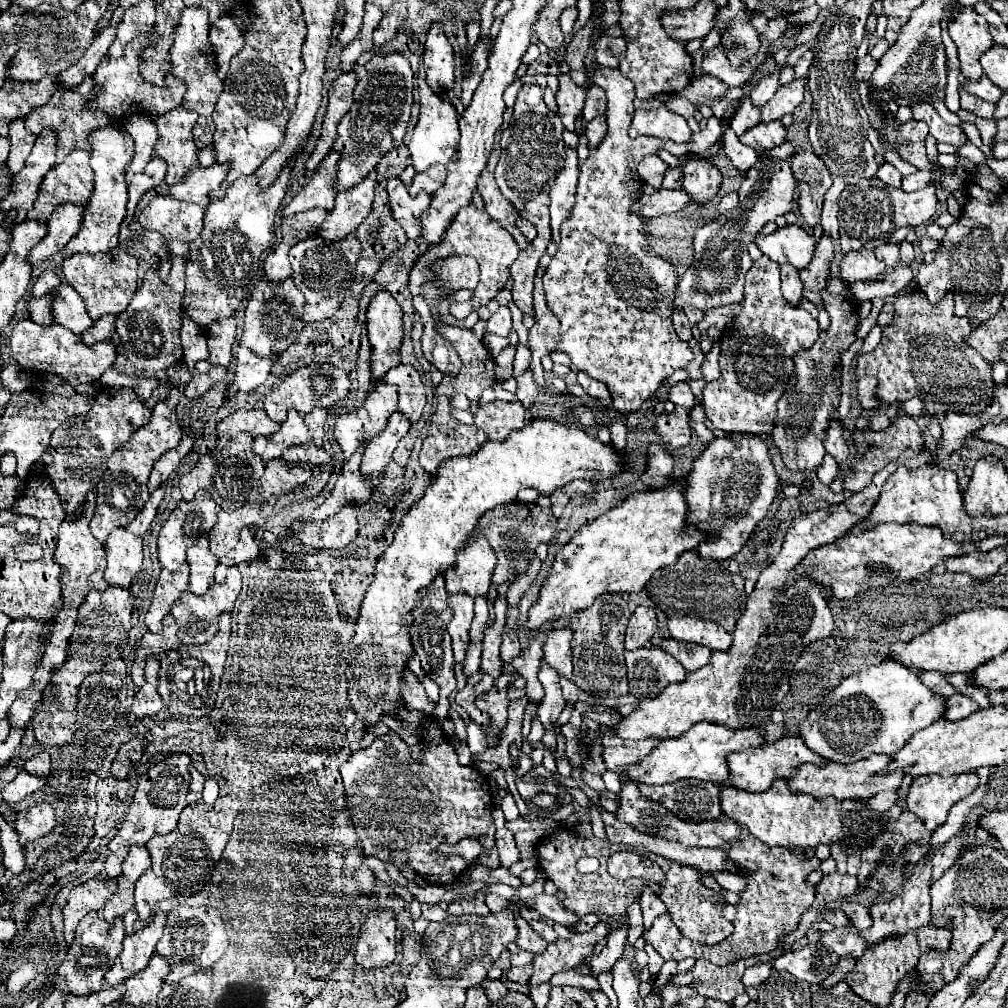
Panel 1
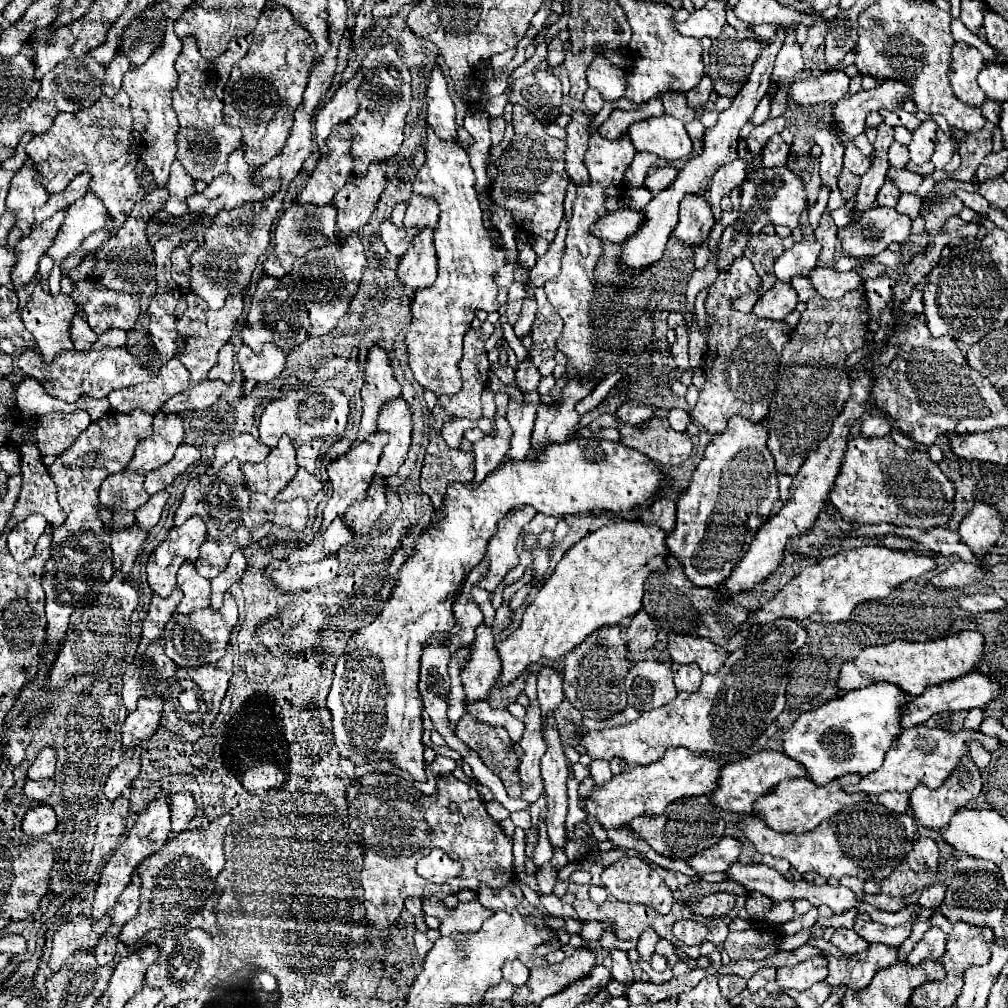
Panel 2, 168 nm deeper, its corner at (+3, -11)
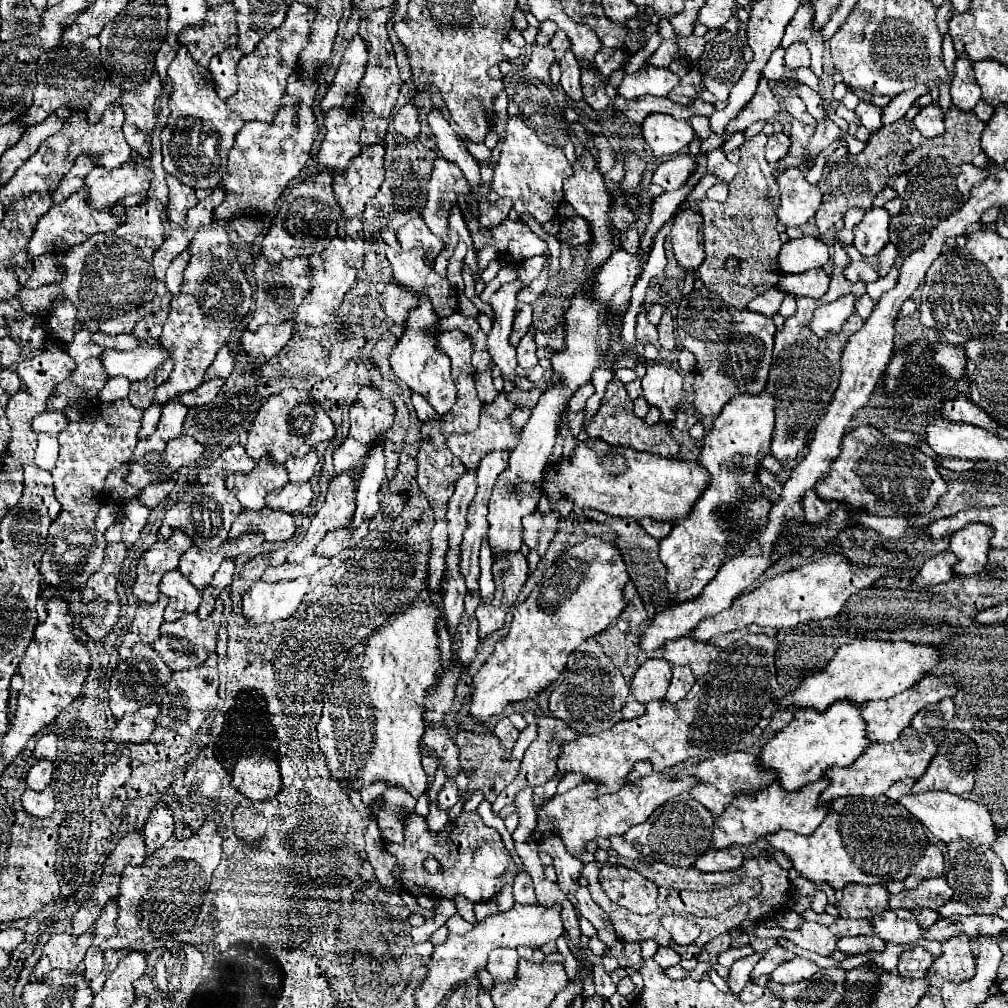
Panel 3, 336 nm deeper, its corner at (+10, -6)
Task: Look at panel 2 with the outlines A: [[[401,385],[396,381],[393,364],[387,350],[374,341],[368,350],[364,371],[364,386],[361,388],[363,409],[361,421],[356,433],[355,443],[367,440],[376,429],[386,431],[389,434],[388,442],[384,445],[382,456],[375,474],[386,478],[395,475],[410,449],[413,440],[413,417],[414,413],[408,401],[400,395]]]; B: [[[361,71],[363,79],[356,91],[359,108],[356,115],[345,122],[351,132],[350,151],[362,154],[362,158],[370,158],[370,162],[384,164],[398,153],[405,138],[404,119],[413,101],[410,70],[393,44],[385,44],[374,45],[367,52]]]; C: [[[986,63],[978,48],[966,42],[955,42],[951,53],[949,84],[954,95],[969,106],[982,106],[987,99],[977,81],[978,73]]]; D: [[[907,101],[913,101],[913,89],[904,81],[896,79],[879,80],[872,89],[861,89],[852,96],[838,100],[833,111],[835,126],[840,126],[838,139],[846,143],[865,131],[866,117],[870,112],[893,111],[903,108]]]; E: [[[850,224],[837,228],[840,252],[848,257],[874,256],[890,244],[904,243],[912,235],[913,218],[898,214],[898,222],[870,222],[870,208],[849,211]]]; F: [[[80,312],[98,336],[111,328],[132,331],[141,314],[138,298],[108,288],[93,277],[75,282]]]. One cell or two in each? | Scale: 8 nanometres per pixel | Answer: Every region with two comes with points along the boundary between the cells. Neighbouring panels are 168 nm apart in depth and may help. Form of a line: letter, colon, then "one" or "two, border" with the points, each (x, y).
A: two, border (400, 395), (390, 398), (379, 409), (376, 419), (377, 428)
B: one
C: one
D: one
E: one
F: one

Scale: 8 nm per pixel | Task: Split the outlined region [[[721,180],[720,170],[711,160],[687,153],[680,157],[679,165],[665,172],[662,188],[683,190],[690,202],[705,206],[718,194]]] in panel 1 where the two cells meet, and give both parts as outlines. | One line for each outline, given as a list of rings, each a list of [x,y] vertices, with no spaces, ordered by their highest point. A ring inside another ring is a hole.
[[[692,153],[683,154],[680,157],[679,165],[674,168],[669,168],[664,175],[662,181],[662,188],[669,190],[682,190],[683,183],[683,167],[686,165],[687,160],[692,156]]]
[[[692,155],[683,167],[682,190],[690,202],[705,206],[717,195],[722,175],[711,160],[702,160]]]

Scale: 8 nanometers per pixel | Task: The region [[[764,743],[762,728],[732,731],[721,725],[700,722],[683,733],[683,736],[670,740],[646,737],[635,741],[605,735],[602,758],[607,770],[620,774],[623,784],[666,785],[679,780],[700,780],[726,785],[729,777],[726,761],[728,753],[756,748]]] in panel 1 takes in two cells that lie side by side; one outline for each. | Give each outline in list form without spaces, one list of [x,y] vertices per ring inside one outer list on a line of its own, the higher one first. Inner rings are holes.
[[[700,722],[683,733],[683,736],[660,740],[639,763],[628,765],[624,774],[620,774],[620,779],[623,784],[666,785],[679,780],[700,780],[726,785],[729,777],[726,761],[728,753],[756,748],[764,743],[762,728],[732,731],[721,725]]]
[[[605,735],[603,737],[604,751],[603,761],[607,770],[624,774],[628,765],[639,763],[642,757],[651,753],[653,748],[659,744],[659,738],[646,737],[642,740],[625,740],[615,735]]]

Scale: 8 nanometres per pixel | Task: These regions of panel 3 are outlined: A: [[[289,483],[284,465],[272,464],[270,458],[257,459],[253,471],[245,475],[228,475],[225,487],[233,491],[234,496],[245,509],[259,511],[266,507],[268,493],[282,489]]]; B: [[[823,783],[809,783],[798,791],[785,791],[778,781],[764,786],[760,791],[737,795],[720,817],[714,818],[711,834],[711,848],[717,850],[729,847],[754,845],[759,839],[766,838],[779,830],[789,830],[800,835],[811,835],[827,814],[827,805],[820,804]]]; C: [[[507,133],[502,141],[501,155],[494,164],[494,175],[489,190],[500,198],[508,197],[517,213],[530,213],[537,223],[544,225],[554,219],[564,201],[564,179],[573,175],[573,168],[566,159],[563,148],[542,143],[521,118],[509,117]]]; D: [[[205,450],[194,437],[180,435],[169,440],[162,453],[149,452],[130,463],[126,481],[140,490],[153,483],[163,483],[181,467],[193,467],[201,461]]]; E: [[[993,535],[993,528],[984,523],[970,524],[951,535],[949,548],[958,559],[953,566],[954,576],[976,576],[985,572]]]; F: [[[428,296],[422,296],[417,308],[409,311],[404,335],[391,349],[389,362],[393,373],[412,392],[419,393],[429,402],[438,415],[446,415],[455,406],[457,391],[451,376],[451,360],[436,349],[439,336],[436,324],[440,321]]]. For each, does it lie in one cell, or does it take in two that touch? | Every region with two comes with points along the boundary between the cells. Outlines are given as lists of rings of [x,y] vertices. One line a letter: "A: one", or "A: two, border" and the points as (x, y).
A: one
B: one
C: one
D: one
E: one
F: one

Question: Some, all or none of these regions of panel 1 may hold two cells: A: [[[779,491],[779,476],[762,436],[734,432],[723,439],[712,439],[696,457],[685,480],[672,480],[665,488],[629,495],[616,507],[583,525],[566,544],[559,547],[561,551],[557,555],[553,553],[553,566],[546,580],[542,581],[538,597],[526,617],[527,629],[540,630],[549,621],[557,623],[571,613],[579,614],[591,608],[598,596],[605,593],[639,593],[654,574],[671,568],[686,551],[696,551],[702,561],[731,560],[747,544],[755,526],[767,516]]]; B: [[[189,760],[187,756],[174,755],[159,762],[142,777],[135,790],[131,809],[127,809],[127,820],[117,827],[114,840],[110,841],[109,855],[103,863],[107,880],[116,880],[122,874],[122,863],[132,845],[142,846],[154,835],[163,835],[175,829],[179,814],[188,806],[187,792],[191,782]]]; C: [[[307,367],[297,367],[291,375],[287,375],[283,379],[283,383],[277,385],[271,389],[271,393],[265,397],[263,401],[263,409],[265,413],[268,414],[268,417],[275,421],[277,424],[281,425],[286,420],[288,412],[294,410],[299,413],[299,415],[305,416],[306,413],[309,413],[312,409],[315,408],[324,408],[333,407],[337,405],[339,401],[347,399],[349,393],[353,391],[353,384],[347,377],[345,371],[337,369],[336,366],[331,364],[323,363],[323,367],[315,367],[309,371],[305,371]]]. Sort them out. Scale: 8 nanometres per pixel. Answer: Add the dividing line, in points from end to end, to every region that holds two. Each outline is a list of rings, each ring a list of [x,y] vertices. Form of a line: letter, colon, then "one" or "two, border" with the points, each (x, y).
A: two, border (685, 480), (682, 488), (687, 508), (685, 520), (703, 536), (700, 545), (694, 550)
B: one
C: one

